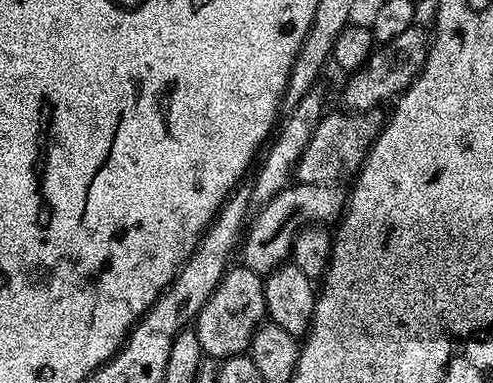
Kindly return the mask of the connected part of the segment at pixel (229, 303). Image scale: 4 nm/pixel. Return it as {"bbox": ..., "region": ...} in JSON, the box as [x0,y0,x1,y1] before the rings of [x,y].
{"bbox":[196,264,266,360],"region":[[[238,264],[227,269],[196,319],[200,348],[205,357],[221,360],[249,351],[252,336],[266,318],[265,287],[263,275],[252,272],[247,266]]]}

